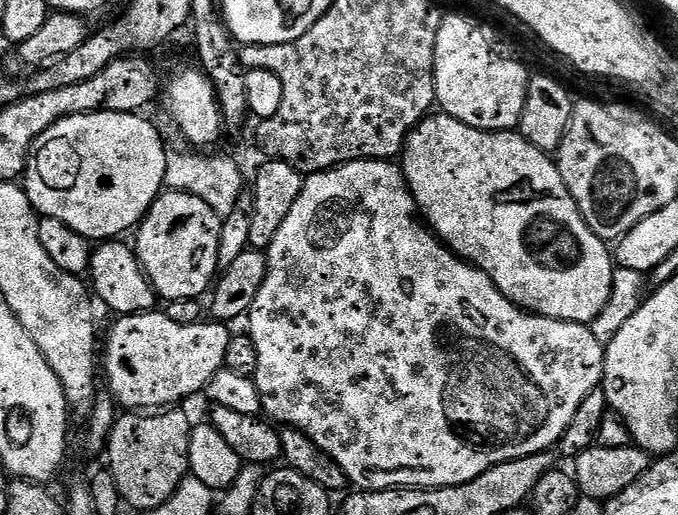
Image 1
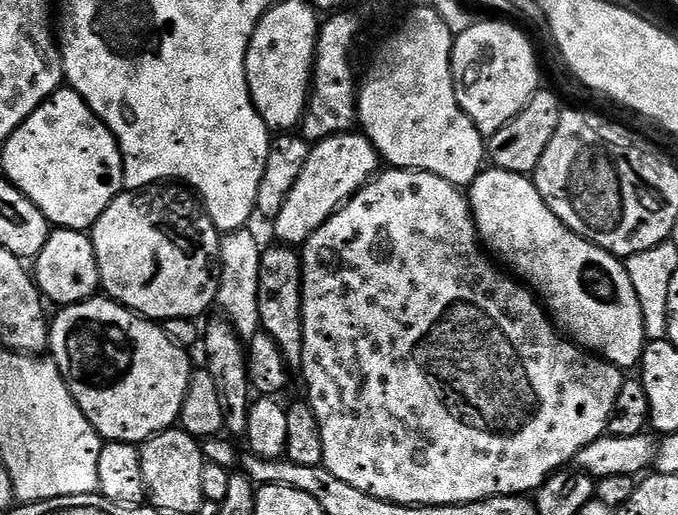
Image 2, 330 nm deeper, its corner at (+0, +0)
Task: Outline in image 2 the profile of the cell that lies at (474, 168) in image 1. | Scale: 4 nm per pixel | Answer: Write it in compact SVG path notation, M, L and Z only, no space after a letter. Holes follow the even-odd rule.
M488 166L467 189L466 195L483 247L501 265L509 264L513 268L511 271L537 297L542 298L551 319L581 348L609 360L621 370L635 369L643 358L646 337L642 306L638 306L638 294L634 294L627 267L606 250L571 232L548 209L542 194L538 194L535 183L529 177Z

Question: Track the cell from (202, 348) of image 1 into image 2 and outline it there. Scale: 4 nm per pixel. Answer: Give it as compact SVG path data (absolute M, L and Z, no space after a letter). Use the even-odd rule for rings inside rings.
M107 298L84 300L80 304L70 304L61 307L57 312L60 313L57 316L53 315L51 317L48 330L48 347L51 359L55 360L62 378L74 398L74 402L78 402L82 414L86 414L86 418L94 426L94 430L100 436L101 441L111 442L117 440L118 442L126 442L127 444L139 446L145 440L149 440L153 434L169 431L179 421L182 402L186 398L186 390L190 386L190 378L194 371L194 365L188 361L189 353L185 349L179 348L174 342L170 342L170 338L166 338L163 327L159 323L153 322L143 316L137 316L135 312L131 312L123 304L118 304L116 301Z

